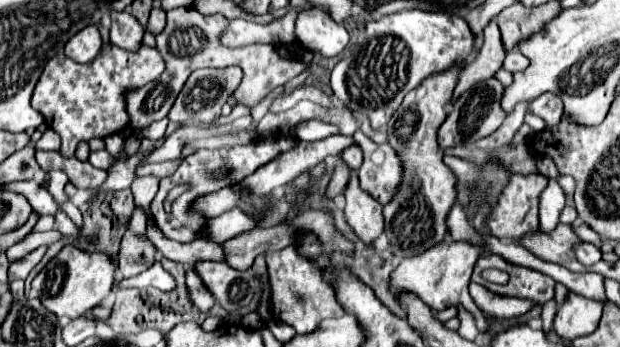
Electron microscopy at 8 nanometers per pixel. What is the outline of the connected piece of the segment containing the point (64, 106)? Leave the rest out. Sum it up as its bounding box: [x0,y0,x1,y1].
[32,45,164,157]

